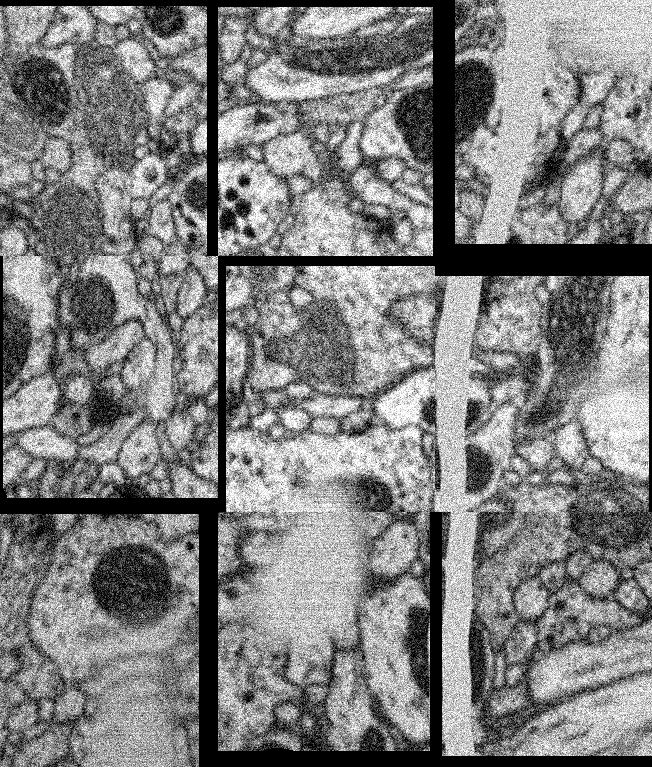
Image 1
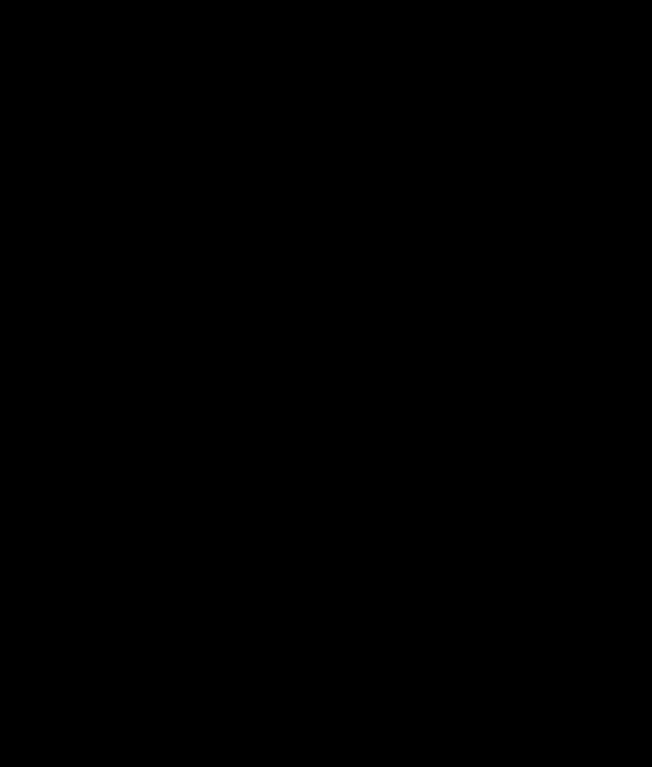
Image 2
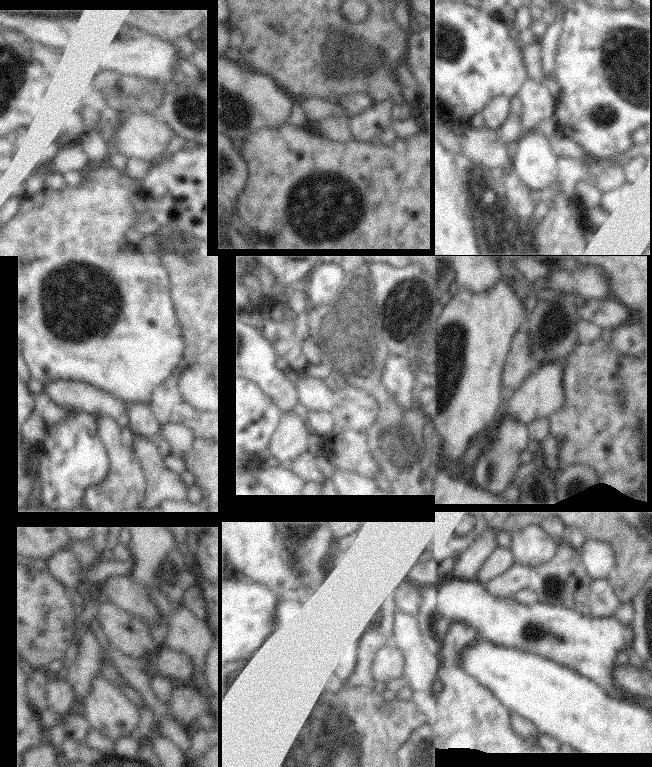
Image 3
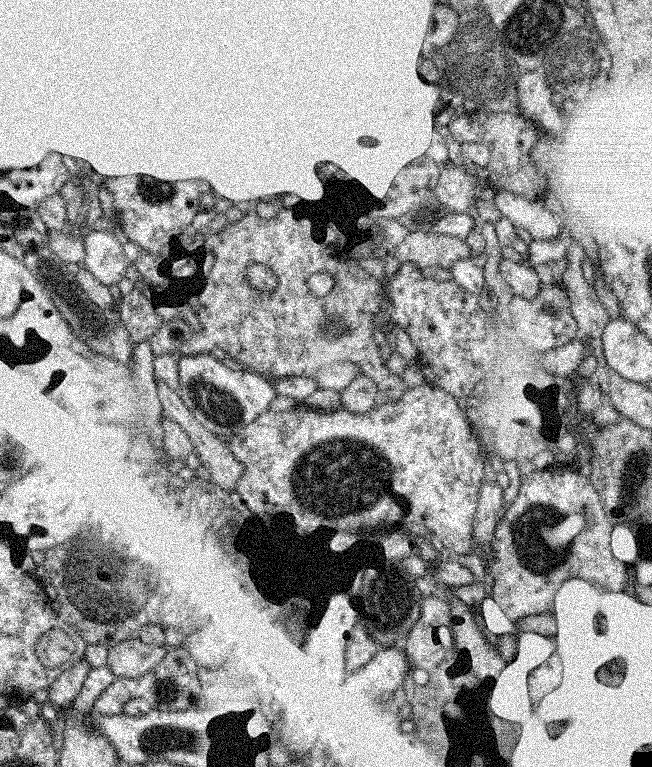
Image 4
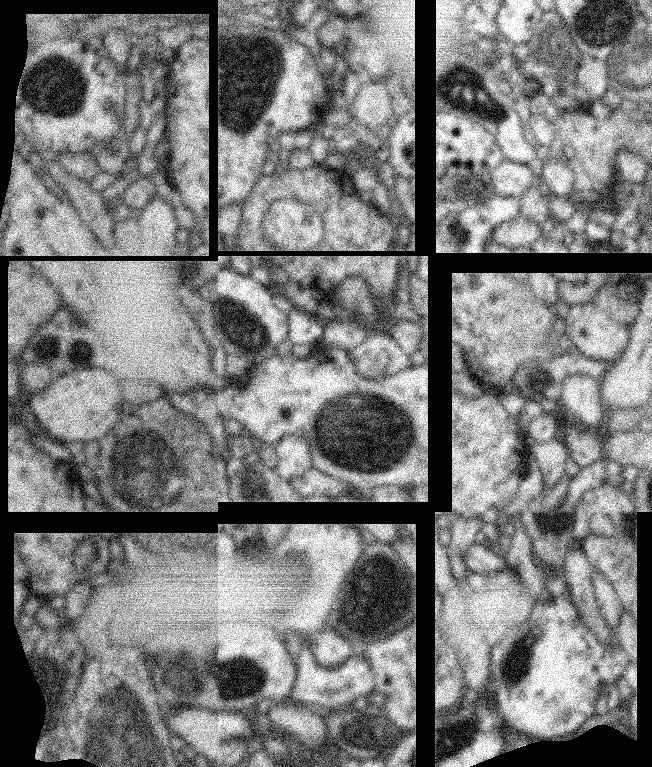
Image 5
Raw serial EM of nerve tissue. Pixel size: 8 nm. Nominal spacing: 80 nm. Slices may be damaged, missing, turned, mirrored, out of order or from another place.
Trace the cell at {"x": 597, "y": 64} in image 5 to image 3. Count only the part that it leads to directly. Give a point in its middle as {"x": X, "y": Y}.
{"x": 398, "y": 377}

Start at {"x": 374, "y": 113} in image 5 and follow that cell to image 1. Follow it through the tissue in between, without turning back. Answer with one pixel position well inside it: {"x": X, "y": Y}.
{"x": 288, "y": 154}

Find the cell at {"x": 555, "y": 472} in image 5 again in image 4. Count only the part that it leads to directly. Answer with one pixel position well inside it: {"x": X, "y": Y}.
{"x": 508, "y": 438}

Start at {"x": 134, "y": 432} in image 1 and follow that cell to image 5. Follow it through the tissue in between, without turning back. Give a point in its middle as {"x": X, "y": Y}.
{"x": 581, "y": 394}

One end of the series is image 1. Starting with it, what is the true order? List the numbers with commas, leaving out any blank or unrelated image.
1, 3, 4, 5

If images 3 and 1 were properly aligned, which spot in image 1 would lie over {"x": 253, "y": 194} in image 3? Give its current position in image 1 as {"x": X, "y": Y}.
{"x": 430, "y": 487}

